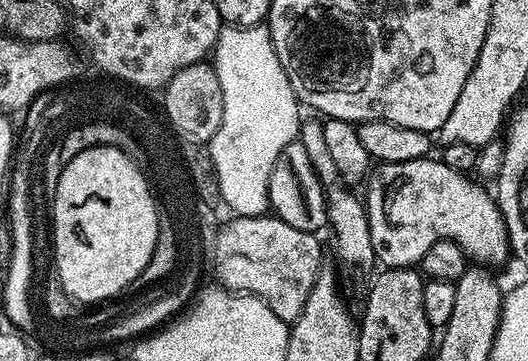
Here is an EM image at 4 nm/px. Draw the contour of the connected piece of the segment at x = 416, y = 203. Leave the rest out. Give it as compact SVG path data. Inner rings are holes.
M432 156L411 159L407 163L378 164L372 170L364 186L365 193L363 192L365 214L371 227L374 258L382 266L390 269L407 269L421 262L423 255L427 255L428 249L435 243L454 241L459 243L466 257L472 259L478 266L494 267L493 265L501 265L505 260L510 260L509 232L501 208L497 206L496 196L476 183L481 184L472 176L455 171L447 167L447 163Z

